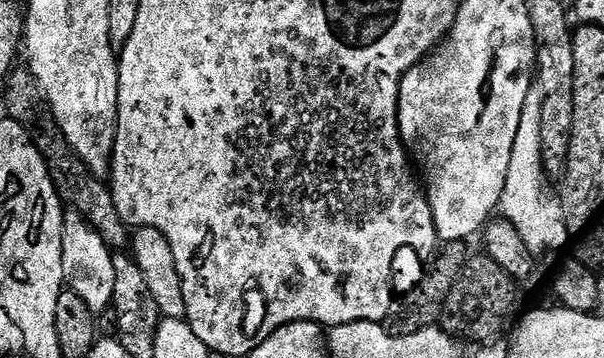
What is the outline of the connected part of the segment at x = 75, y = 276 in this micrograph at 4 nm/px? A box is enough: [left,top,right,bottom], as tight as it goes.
[62,210,116,312]

